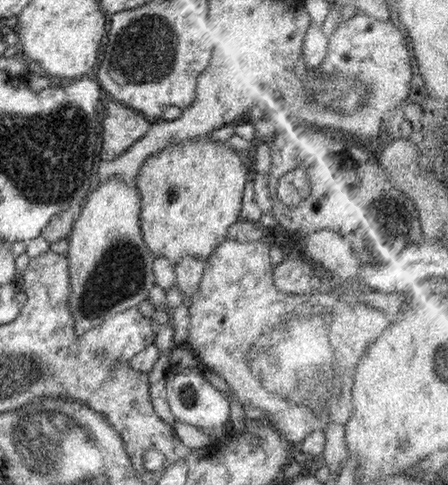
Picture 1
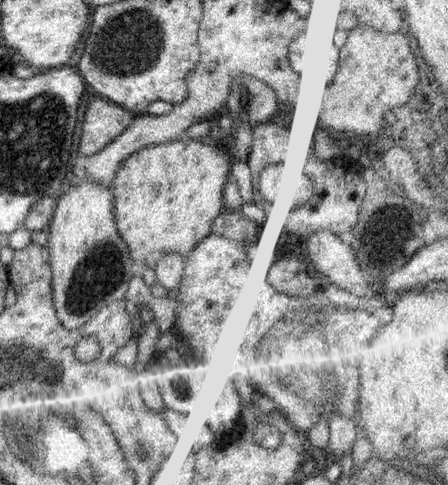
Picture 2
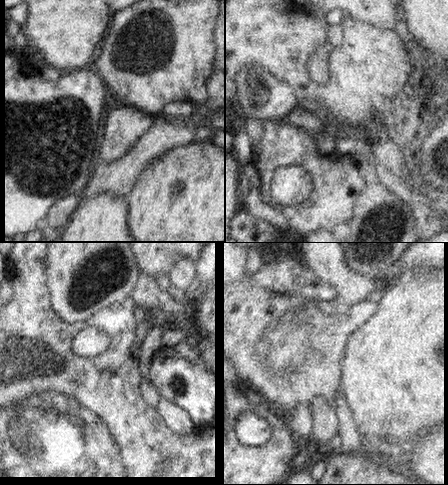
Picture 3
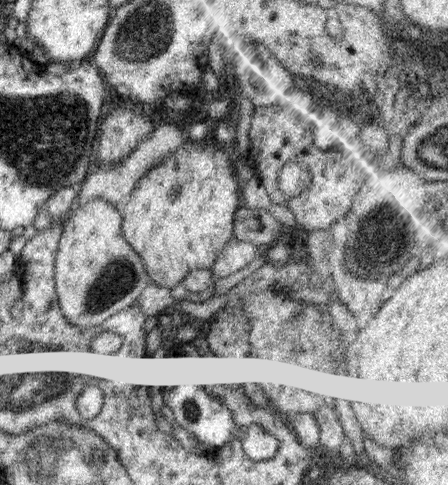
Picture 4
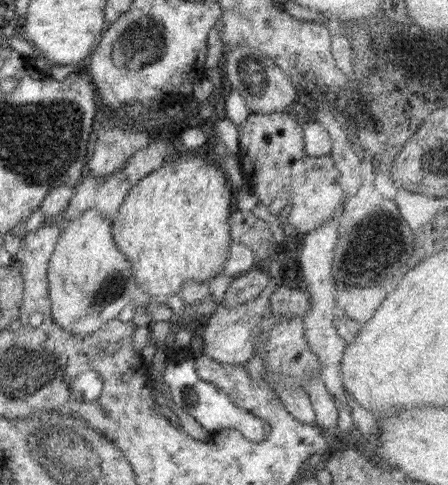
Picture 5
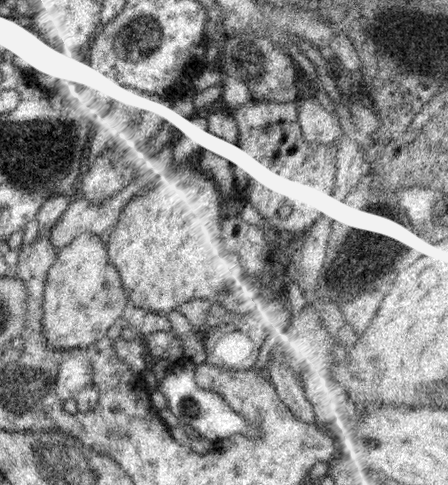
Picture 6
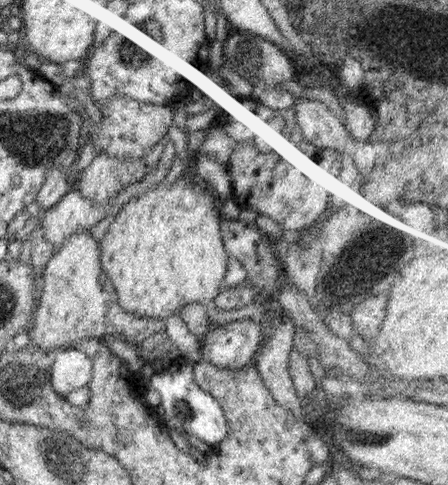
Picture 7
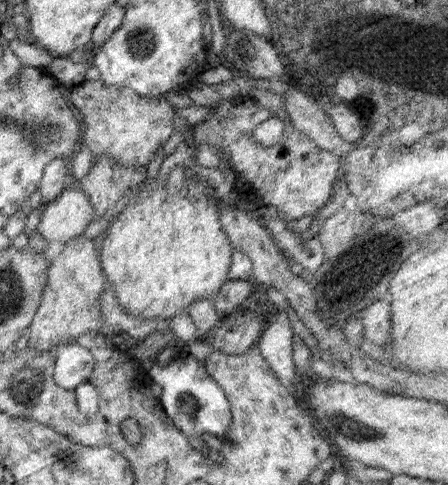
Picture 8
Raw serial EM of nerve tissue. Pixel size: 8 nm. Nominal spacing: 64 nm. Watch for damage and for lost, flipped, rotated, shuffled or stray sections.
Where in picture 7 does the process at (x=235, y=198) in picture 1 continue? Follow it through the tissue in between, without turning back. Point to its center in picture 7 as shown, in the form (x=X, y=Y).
(x=166, y=249)

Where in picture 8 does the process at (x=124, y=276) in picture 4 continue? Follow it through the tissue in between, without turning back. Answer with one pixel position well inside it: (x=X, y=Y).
(x=70, y=307)

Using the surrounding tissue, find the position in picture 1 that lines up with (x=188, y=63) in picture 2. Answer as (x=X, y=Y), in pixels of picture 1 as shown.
(x=201, y=69)

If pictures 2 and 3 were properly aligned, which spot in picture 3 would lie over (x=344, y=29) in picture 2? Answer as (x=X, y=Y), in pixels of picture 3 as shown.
(x=339, y=23)

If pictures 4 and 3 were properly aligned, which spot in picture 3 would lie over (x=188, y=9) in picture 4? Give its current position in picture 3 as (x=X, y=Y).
(x=187, y=22)

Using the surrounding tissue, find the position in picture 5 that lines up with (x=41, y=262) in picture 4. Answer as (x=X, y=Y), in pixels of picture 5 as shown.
(x=37, y=265)

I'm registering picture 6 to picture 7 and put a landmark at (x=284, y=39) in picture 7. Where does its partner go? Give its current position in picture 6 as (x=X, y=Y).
(x=283, y=32)

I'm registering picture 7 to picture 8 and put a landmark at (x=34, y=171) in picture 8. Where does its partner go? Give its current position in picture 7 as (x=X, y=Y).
(x=32, y=175)

